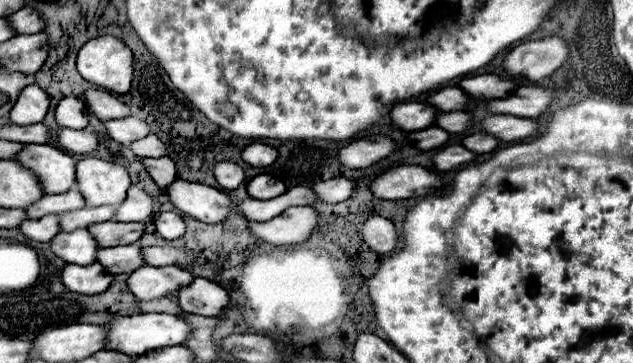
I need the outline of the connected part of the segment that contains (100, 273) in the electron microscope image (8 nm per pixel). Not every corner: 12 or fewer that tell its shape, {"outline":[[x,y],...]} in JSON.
{"outline":[[99,262],[65,264],[61,282],[77,294],[105,292],[113,276]]}

